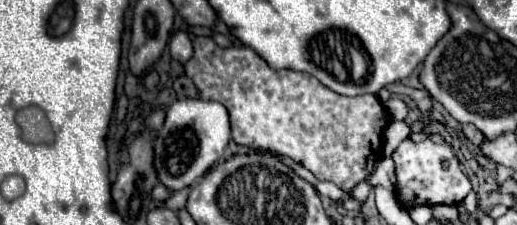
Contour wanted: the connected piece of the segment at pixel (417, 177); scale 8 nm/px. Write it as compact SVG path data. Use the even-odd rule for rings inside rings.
M437 122L429 124L427 134L429 132L441 134L447 144L439 146L439 144L433 144L429 138L425 138L423 142L413 142L411 138L407 138L393 152L395 172L397 172L397 198L399 198L399 202L405 208L413 206L413 204L435 204L435 202L439 202L443 190L445 188L449 190L451 184L463 182L463 190L465 190L465 174L461 170L459 160L455 158L455 152L453 152L453 146L451 146L451 138L445 134L443 126L437 124Z

